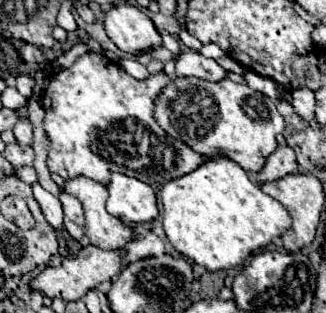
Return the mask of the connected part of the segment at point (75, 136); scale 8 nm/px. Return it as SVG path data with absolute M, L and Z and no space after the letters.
M87 52L71 70L59 70L59 94L43 98L43 128L49 138L47 168L61 178L87 176L103 186L115 170L147 184L165 184L193 172L205 158L167 136L153 120L153 102L171 78L165 72L137 80L103 54Z

